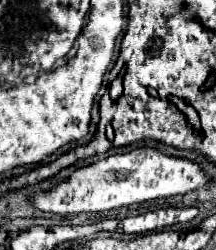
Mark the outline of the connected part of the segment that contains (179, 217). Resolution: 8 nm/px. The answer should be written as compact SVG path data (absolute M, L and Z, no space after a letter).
M196 207L156 209L156 211L136 215L136 217L122 219L122 231L124 233L150 233L150 231L170 227L170 225L176 225L176 223L186 223L186 221L194 219L196 215L198 215Z

